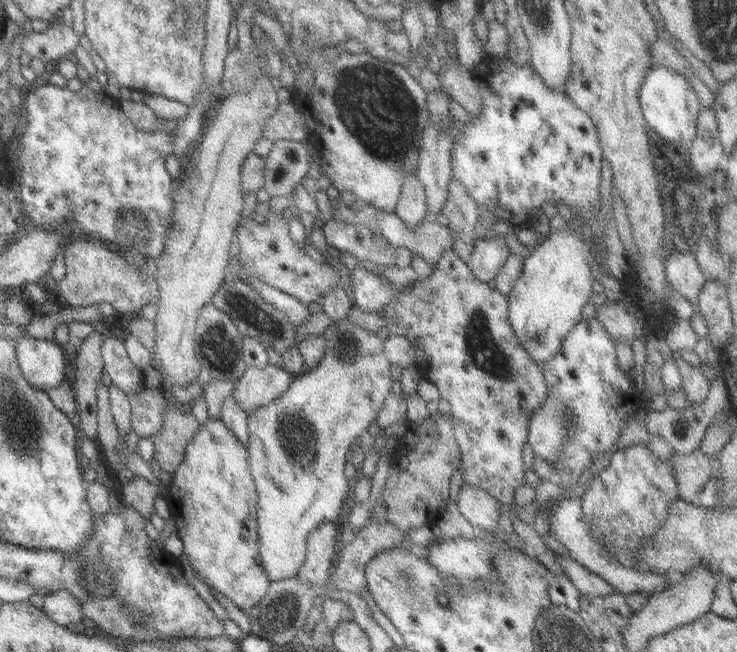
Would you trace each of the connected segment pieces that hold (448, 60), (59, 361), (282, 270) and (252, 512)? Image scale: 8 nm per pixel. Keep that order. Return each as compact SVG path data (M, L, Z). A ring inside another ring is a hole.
M455 54L439 59L438 82L440 91L469 115L476 115L481 106L480 94L470 71L458 63Z
M23 335L12 341L20 375L36 389L53 388L64 376L63 354L53 340Z
M268 212L265 219L265 224L257 224L249 218L237 224L233 236L233 241L235 240L239 247L236 258L241 263L241 267L237 270L237 278L246 282L249 277L257 277L261 282L305 304L317 302L325 291L335 285L340 286L338 271L332 262L327 261L322 265L314 263L305 255L304 250L295 247L295 243L289 239L287 212Z
M208 420L199 424L197 432L185 445L181 465L171 474L163 499L175 523L182 542L182 553L187 556L189 566L199 573L199 579L209 589L215 589L231 600L244 614L255 606L266 592L269 580L257 558L256 492L247 465L245 445L242 445L220 420Z

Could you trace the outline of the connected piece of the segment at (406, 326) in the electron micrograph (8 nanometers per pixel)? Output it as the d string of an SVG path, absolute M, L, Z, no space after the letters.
M446 249L439 260L432 267L430 275L425 279L415 280L402 288L392 287L392 299L384 304L383 310L379 310L379 315L385 317L385 328L387 334L402 336L409 342L414 352L414 362L425 368L425 378L435 386L438 390L438 395L441 400L445 400L449 404L450 417L452 420L452 435L460 452L458 462L458 470L463 473L463 483L469 486L478 486L481 490L490 494L500 505L510 505L514 496L514 490L521 485L524 485L525 476L523 475L523 461L521 461L521 448L526 443L526 432L528 429L529 418L533 411L541 404L547 396L542 372L540 367L533 364L533 361L527 356L527 353L522 350L521 345L515 338L515 333L511 329L508 322L508 300L506 295L497 292L495 289L489 288L487 283L477 280L468 270L468 266L457 258L451 250Z

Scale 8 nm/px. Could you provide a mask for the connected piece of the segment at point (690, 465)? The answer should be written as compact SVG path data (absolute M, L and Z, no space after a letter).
M696 449L685 455L672 453L669 459L673 469L676 498L697 505L696 496L711 476L713 458L704 456Z

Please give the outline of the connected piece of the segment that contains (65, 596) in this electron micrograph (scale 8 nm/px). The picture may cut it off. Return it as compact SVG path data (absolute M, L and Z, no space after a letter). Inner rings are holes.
M57 591L43 598L42 611L51 622L66 627L67 624L80 622L82 619L81 609L73 594L66 591Z

